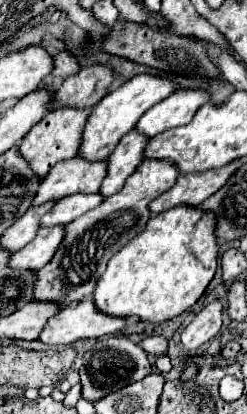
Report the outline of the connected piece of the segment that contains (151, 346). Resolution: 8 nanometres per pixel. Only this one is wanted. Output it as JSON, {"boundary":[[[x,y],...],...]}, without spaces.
{"boundary":[[[146,337],[146,339],[142,339],[142,349],[146,351],[146,353],[150,353],[150,355],[164,355],[166,353],[166,345],[168,345],[168,339],[164,339],[164,337]]]}

